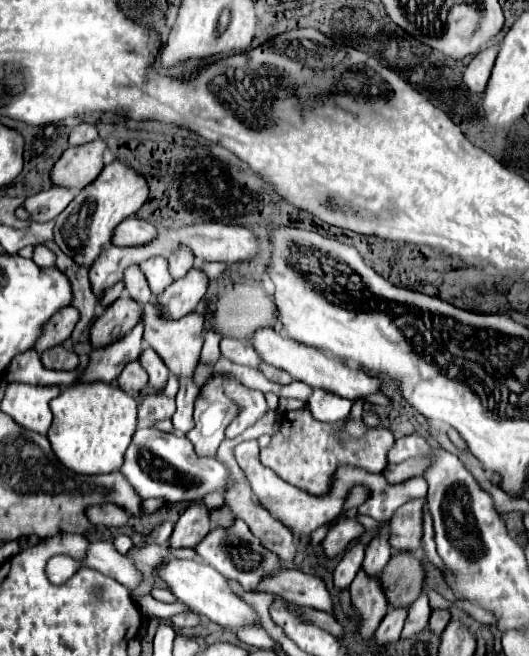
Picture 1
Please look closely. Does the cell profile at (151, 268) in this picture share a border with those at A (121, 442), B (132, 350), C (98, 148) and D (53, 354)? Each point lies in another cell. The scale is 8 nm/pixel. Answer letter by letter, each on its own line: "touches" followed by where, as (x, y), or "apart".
A: apart
B: apart
C: apart
D: apart

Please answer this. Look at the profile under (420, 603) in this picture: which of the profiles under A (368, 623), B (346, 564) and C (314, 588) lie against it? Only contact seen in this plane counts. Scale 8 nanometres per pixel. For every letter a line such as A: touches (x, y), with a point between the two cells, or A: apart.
A: apart
B: apart
C: apart

